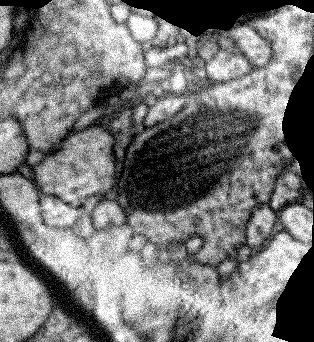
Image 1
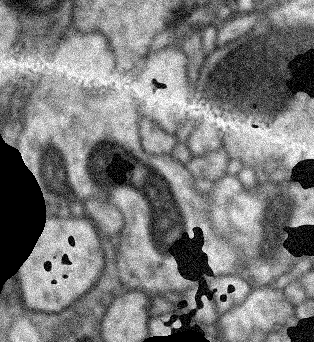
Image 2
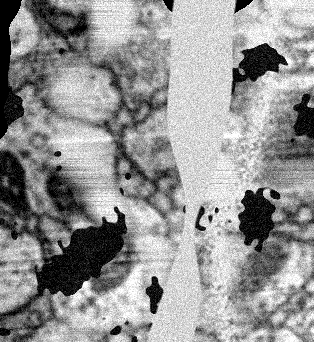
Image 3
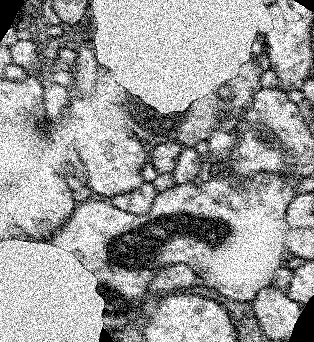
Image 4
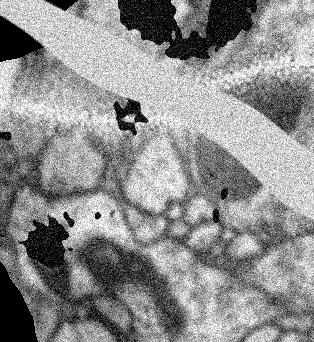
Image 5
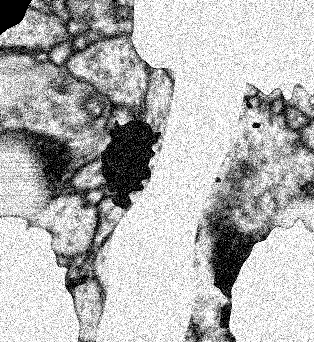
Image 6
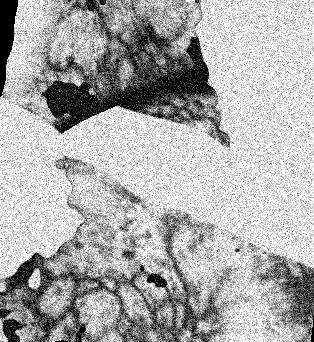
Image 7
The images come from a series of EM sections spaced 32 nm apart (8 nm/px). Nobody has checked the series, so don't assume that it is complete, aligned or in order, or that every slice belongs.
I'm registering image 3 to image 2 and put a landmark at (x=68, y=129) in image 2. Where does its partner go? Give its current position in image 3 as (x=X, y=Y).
(x=28, y=146)

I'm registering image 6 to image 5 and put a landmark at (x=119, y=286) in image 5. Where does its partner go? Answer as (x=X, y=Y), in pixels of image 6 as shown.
(x=255, y=234)

